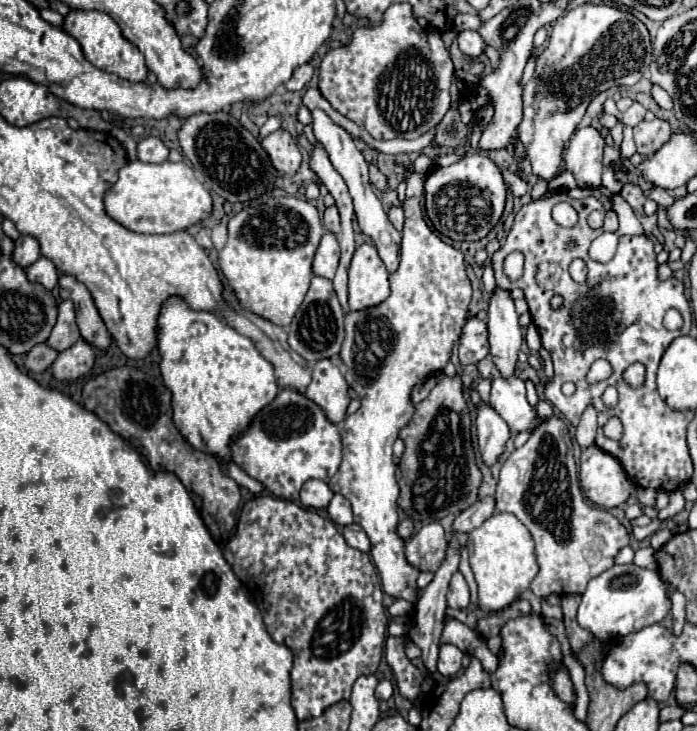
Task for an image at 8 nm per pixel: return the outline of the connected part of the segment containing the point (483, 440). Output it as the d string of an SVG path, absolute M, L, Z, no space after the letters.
M486 405L478 407L476 417L478 427L478 443L480 443L480 455L484 465L492 467L498 463L500 455L506 451L506 443L510 439L510 429L502 417Z

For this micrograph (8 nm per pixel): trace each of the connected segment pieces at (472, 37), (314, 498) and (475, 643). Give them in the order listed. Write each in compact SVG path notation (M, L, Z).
M476 31L458 33L458 47L470 59L478 59L486 51L486 43L482 41L480 33L476 33Z
M310 479L304 483L302 491L300 491L300 501L304 507L314 507L314 509L322 509L328 507L328 503L332 501L334 493L330 491L330 487L324 481L316 481Z
M448 619L444 623L444 631L442 631L440 641L446 643L446 645L456 645L464 653L476 655L480 659L482 667L486 669L486 673L494 673L496 667L498 667L498 659L496 659L496 655L490 653L484 639L480 635L476 635L472 629L468 629L464 623L456 621L456 619Z

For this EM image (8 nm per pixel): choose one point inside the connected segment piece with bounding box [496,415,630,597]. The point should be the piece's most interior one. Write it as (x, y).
(575, 540)

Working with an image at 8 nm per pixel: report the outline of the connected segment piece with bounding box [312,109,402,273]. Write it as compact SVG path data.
M312 109L312 119L314 119L314 135L316 139L324 145L334 169L344 177L348 189L350 189L350 197L354 201L354 211L356 211L356 217L358 217L358 225L362 229L364 235L368 235L374 243L374 247L378 249L378 255L380 259L384 261L388 273L394 273L398 269L398 261L400 261L400 241L402 241L402 235L394 229L394 225L390 223L386 211L382 209L382 203L380 199L374 195L372 191L372 185L370 185L370 179L368 179L368 163L360 151L360 147L356 145L356 141L352 139L352 135L342 129L340 125L336 125L322 109Z

